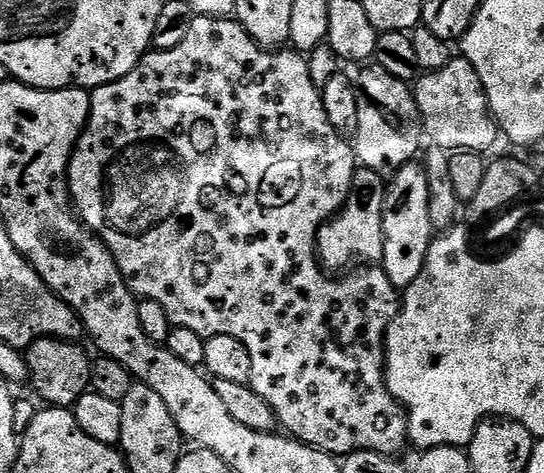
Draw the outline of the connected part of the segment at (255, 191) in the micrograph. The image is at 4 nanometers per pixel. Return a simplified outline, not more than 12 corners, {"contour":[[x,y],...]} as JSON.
{"contour":[[195,16],[90,93],[79,218],[295,441],[398,455],[400,293],[314,251],[356,158],[297,51]]}

